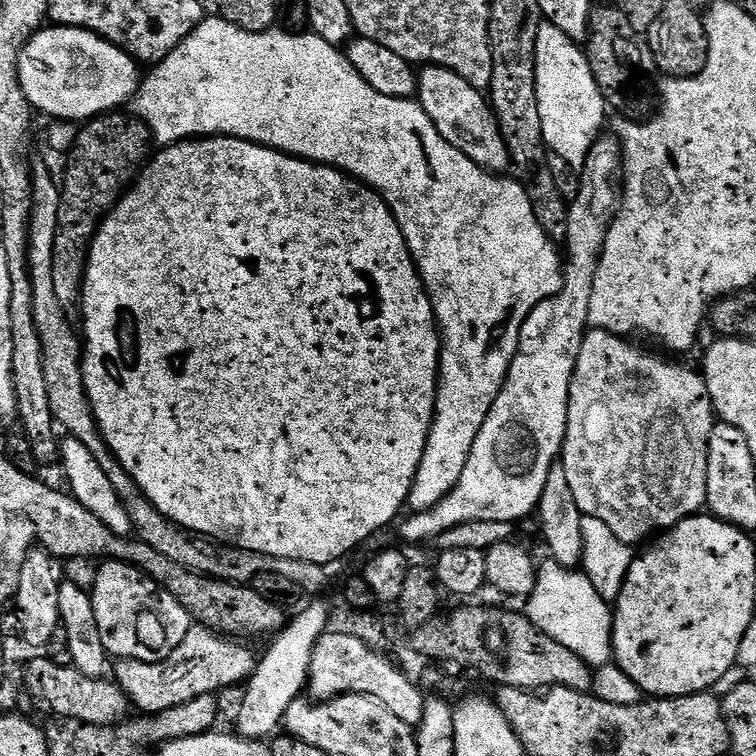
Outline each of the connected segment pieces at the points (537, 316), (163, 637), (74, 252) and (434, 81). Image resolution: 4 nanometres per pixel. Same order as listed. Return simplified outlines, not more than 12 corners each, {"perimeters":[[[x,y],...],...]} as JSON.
{"perimeters":[[[593,139],[564,289],[534,306],[462,478],[408,544],[537,511],[561,459],[624,151]],[[132,564],[91,591],[108,654],[158,660],[194,621]],[[113,110],[67,153],[54,290],[79,305],[92,239],[149,159],[151,132]],[[424,66],[418,102],[470,162],[504,174],[512,159],[481,89]]]}

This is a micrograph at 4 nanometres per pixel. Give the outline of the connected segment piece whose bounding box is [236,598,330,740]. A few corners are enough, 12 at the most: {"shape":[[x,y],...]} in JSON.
{"shape":[[311,599],[273,637],[249,676],[237,733],[281,727],[309,683],[330,606]]}

